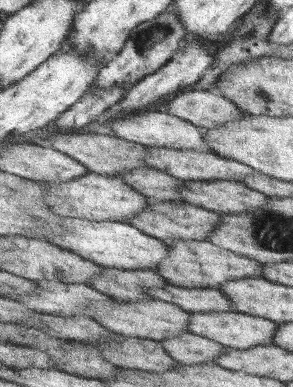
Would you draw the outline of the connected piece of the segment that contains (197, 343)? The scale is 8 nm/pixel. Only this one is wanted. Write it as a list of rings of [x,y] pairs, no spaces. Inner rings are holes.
[[[190,333],[160,340],[160,342],[176,360],[183,364],[212,363],[227,350],[227,346],[211,338]]]

